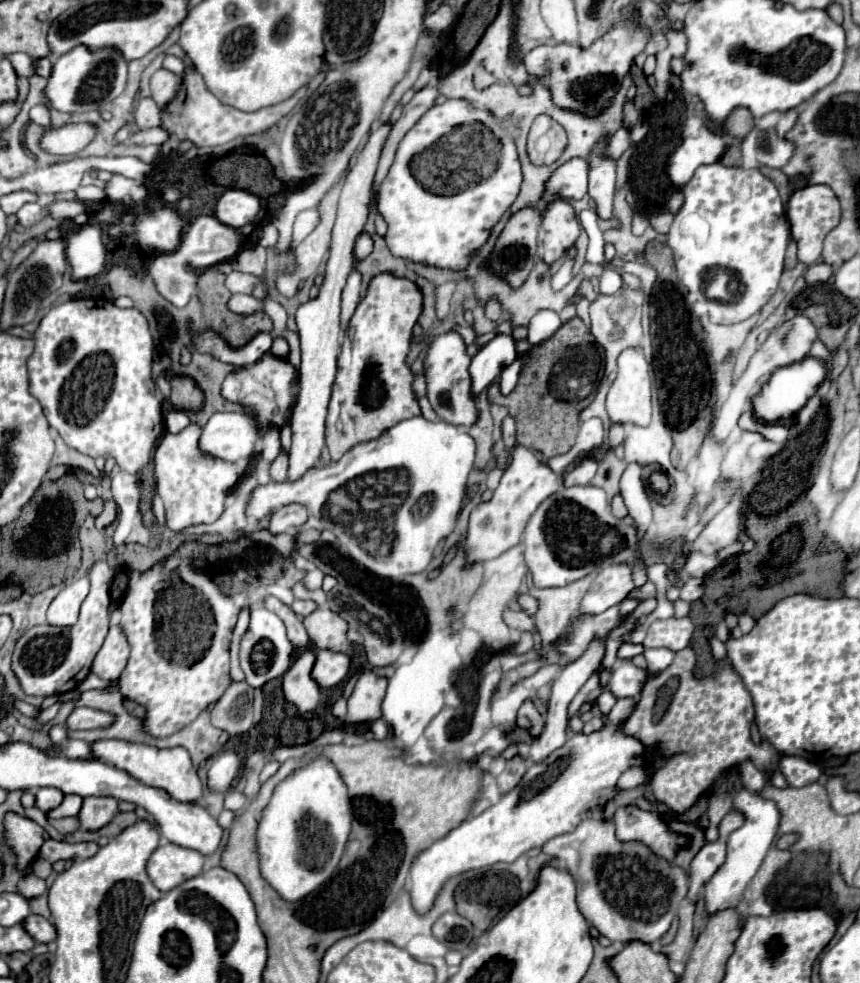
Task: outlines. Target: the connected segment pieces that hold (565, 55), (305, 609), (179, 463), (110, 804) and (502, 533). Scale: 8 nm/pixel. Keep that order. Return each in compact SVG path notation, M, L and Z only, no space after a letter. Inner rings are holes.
M614 27L608 33L600 35L588 49L576 43L536 47L526 55L524 65L528 73L542 79L544 87L550 89L552 103L556 107L596 117L606 109L606 105L610 105L622 79L630 73L626 69L632 65L634 57L644 51L648 37L648 31L640 27Z
M296 599L296 601L292 603L292 609L294 609L298 615L302 615L302 617L310 615L316 607L318 607L318 605L316 605L314 601L302 601L302 599Z
M196 423L188 425L176 435L166 433L154 453L154 473L158 479L158 495L164 501L166 525L168 529L174 531L180 531L192 525L214 523L224 511L224 499L240 479L238 471L234 471L234 465L230 461L210 457L210 455L204 457L204 453L198 447L200 433L202 433L202 427ZM196 451L200 451L200 457L192 457L192 453Z
M86 797L78 813L82 829L100 829L118 813L118 801L112 797Z
M516 444L512 448L512 457L512 463L506 469L498 489L494 491L494 497L488 503L480 503L470 515L470 527L466 537L466 553L470 563L490 561L510 547L518 545L524 527L532 513L538 509L538 505L562 487L562 477L554 473L546 461L536 459L536 455L526 447Z

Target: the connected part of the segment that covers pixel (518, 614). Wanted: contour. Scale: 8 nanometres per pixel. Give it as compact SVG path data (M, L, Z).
M504 609L504 623L516 631L534 631L534 619L528 617L524 611Z

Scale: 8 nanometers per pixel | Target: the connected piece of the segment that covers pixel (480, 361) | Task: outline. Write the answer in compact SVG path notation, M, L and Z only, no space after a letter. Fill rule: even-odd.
M498 335L486 343L480 353L472 357L472 395L486 389L502 373L502 369L516 359L516 355L516 349L512 349L512 335Z

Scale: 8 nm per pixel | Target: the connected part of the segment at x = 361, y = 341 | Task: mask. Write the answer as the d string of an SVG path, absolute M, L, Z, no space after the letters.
M390 273L372 279L366 297L350 319L338 357L338 373L326 419L326 445L332 461L338 461L354 445L380 437L402 419L420 415L420 407L412 395L412 373L404 361L420 311L422 293L412 281Z

